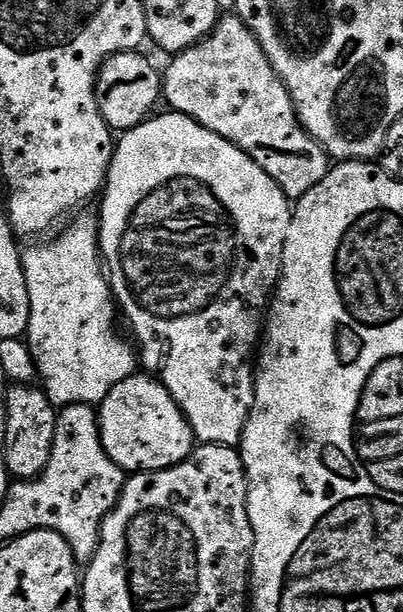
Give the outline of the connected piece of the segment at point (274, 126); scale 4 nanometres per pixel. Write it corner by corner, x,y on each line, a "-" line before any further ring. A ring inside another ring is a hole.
236,16
222,17
218,21
217,27
209,34
209,37
204,38
201,42
195,43
191,48
181,51
172,59
173,62
166,70
163,70
163,98
164,101
169,101
168,109
170,111
186,114
188,118
193,118
203,128
207,128
211,132
215,132
219,136
223,136
231,144
241,147
247,154
252,154
255,164
259,164
259,168
263,168
263,172
267,172
267,176
271,176
278,184
281,185
281,191
285,193
291,200
296,200
304,196
307,192
311,192
311,188
315,188
315,184
319,184
319,180
323,180
329,175
331,169
331,159
320,144
314,140
312,136
306,132
301,124
301,119
297,116
297,107
293,105
293,97
289,95
289,90
277,74
275,68
271,64
271,60
263,52
261,42
253,34
251,28

